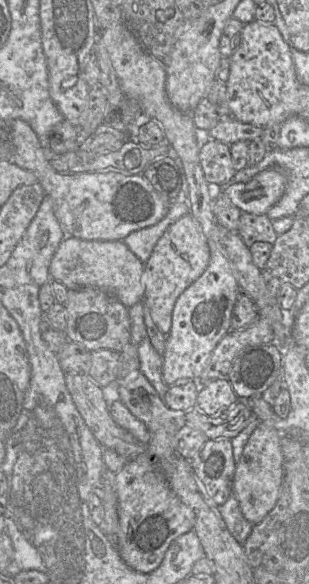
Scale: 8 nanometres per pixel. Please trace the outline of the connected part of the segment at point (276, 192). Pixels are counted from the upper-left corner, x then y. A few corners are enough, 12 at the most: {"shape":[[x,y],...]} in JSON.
{"shape":[[267,169],[223,187],[242,212],[266,214],[286,178]]}

